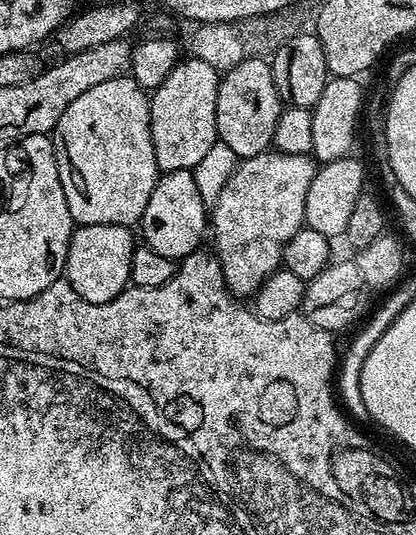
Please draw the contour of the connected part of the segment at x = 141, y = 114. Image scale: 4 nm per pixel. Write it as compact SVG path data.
M125 75L106 79L106 83L98 83L98 87L90 87L90 91L78 95L78 99L74 99L74 103L70 103L66 111L62 111L54 130L58 179L62 179L62 191L66 191L66 203L77 226L132 227L146 211L146 203L150 203L150 191L154 191L158 180L150 123L151 106L152 102L146 90L135 77Z

